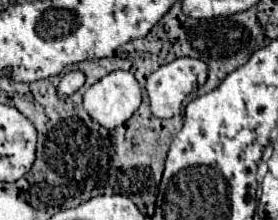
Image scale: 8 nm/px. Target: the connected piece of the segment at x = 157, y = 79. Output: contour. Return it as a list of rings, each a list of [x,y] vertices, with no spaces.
[[[178,58],[160,66],[146,82],[152,114],[158,118],[172,118],[180,114],[182,100],[200,88],[206,74],[208,66],[196,58]]]

